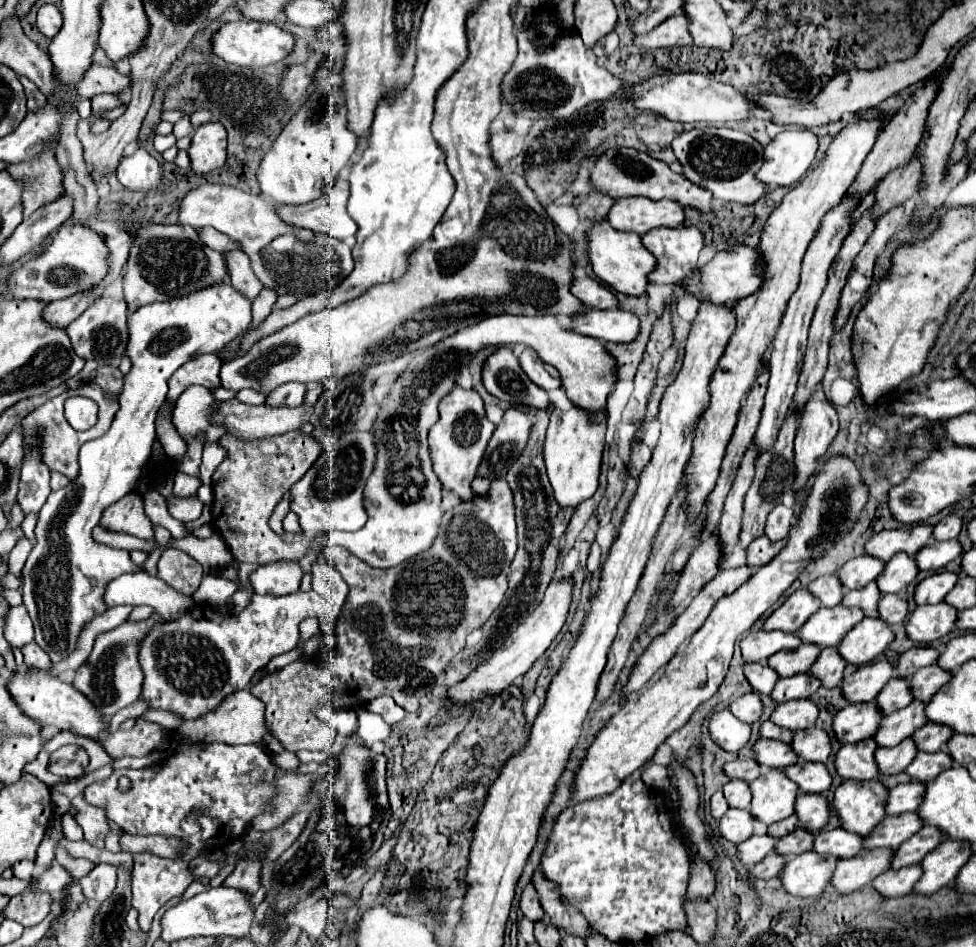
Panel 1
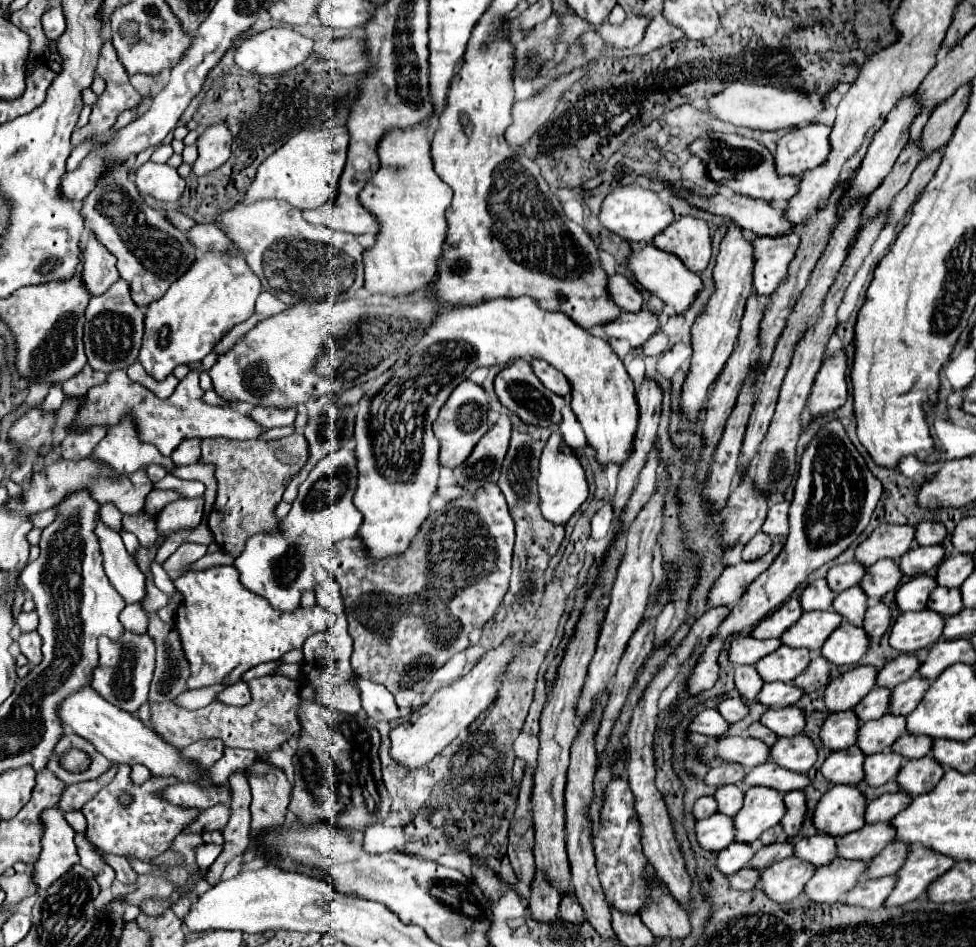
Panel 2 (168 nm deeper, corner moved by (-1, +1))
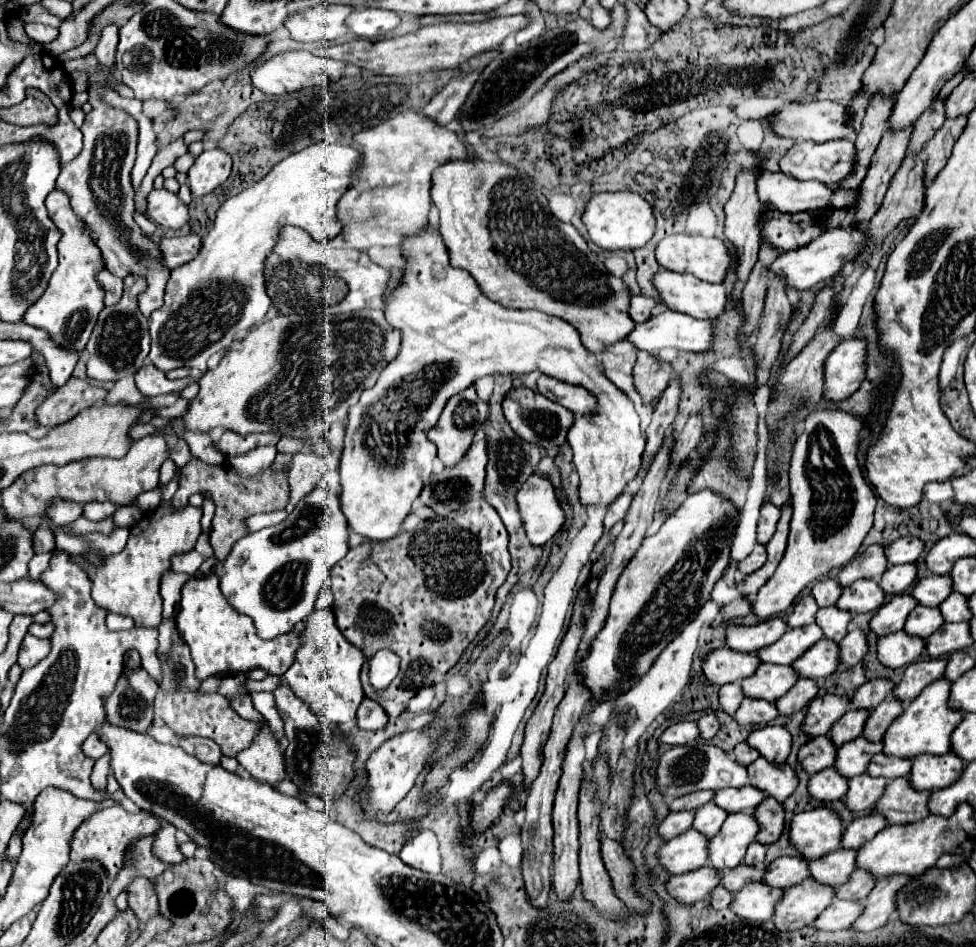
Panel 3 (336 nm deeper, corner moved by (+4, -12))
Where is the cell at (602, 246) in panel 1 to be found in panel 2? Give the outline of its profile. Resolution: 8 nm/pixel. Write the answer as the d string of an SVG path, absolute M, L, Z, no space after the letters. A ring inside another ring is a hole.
M646 245L642 251L632 251L628 257L626 257L626 267L630 269L630 273L634 275L636 283L640 289L644 289L646 293L650 295L656 295L660 297L666 305L672 305L672 309L676 313L682 313L688 309L688 305L696 299L698 291L702 289L702 281L696 273L688 271L682 261L672 255L672 253L666 253L666 251L660 251L658 247L654 245Z

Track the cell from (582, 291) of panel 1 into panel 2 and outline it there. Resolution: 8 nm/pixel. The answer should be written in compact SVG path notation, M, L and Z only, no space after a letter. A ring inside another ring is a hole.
M612 275L608 279L608 295L622 311L640 311L642 295L634 283L630 283L624 275Z

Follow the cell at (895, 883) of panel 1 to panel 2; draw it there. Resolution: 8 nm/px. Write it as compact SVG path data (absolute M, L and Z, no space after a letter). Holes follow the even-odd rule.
M888 875L888 877L880 877L880 879L862 879L852 891L848 891L848 895L842 901L848 905L878 909L888 899L896 881L898 881L896 875Z

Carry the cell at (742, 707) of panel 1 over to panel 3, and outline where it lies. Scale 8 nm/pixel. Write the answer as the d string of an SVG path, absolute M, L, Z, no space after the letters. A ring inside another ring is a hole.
M705 714L705 716L701 716L701 718L697 720L697 726L699 726L699 736L701 736L703 740L711 740L711 738L717 734L717 730L719 730L719 722L717 722L715 714Z

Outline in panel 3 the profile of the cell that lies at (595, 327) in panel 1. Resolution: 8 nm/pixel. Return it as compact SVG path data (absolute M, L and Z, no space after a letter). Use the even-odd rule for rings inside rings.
M663 310L655 316L651 316L647 322L637 324L635 330L627 338L637 350L655 352L661 348L675 348L675 350L687 350L687 352L707 352L713 348L713 322L711 320L697 320L691 316L685 316L681 312Z

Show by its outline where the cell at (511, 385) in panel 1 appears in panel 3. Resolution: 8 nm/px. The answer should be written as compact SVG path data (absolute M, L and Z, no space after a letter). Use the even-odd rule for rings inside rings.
M517 388L511 390L511 394L503 402L503 412L511 428L527 442L537 444L541 448L551 450L553 446L563 446L567 442L567 432L571 424L575 422L575 414L567 408L561 408L561 404L553 404L549 398L545 398L539 392L533 392L529 388Z

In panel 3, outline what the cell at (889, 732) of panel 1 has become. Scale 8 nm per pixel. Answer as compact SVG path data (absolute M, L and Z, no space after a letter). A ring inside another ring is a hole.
M859 736L857 740L851 740L847 744L843 744L841 748L837 748L837 760L835 760L835 768L837 772L841 772L841 776L845 778L853 778L859 776L867 770L869 760L879 754L883 750L881 742L869 742L863 740L863 736Z

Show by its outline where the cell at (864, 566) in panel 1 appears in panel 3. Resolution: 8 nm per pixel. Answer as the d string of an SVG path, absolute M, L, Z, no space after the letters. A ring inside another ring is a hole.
M821 580L813 586L811 594L819 606L833 606L841 596L841 586L837 580Z

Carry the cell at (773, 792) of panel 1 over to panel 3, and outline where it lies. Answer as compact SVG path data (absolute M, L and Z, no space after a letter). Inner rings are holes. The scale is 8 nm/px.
M729 814L719 834L707 844L709 866L719 874L739 866L743 862L749 842L755 840L759 824L753 814Z

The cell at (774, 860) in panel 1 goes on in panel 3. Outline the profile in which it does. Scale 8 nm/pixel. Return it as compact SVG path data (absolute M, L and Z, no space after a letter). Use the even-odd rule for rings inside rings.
M723 886L713 888L713 892L711 892L709 898L707 898L707 904L709 904L711 908L717 908L717 910L727 908L729 902L731 902L731 894L729 894L729 890L725 890Z

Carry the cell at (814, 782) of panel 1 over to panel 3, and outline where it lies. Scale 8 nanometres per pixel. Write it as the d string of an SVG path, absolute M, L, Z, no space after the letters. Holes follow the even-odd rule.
M747 784L743 788L723 788L721 792L715 792L713 802L731 814L731 812L753 812L753 808L757 808L757 804L763 798L765 798L763 792Z

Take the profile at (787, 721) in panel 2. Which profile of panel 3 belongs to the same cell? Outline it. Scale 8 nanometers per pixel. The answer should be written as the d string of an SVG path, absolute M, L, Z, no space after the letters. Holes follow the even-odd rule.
M763 726L749 734L747 744L751 744L767 762L783 764L791 752L791 734L783 726Z

